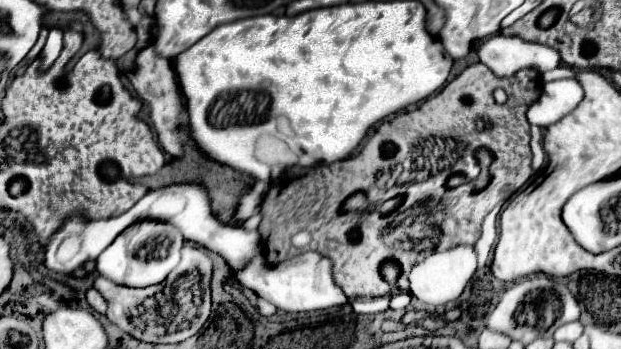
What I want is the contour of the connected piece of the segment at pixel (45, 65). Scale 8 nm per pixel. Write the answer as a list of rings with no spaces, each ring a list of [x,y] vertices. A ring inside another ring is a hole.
[[[51,28],[49,30],[49,36],[47,36],[47,42],[45,42],[45,46],[43,46],[41,54],[39,54],[41,74],[47,72],[53,66],[53,62],[57,60],[61,48],[63,48],[63,32],[59,28]]]

